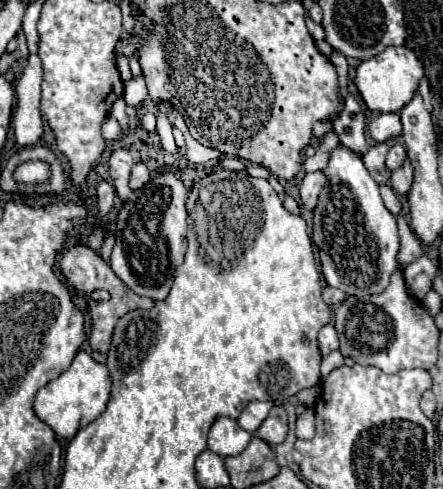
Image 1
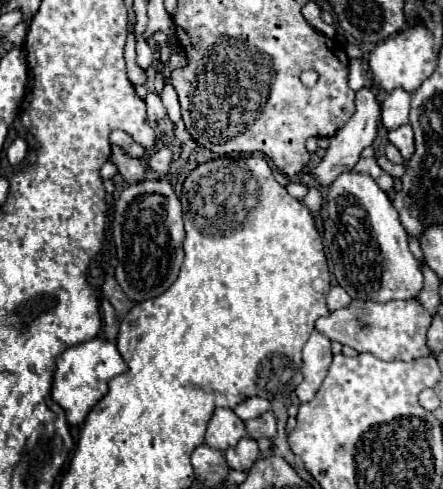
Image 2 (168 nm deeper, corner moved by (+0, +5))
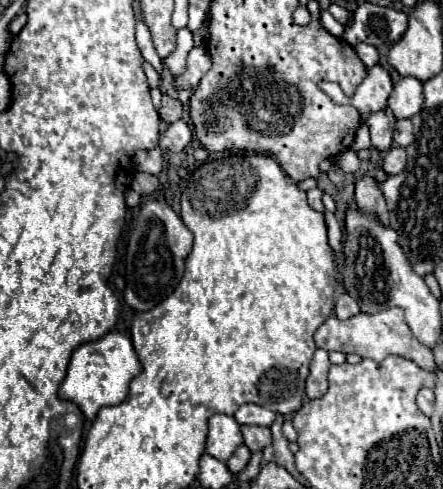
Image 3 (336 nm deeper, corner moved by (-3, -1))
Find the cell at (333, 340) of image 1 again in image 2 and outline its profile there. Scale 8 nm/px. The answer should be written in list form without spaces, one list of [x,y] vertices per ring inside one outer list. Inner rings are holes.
[[[313,331],[309,341],[303,347],[303,367],[301,367],[301,371],[303,371],[305,379],[295,389],[301,403],[307,403],[315,397],[323,379],[327,377],[327,369],[331,365],[331,359],[333,359],[331,339],[327,339],[319,331]]]

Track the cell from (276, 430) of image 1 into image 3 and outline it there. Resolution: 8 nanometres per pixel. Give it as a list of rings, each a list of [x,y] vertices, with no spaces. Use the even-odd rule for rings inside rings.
[[[244,425],[242,427],[244,435],[244,445],[250,451],[262,451],[272,443],[272,433],[268,427],[256,427],[256,425]]]

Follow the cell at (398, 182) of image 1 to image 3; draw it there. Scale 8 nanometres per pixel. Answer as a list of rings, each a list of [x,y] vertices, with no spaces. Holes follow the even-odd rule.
[[[398,119],[394,123],[394,143],[400,147],[408,147],[408,143],[412,143],[414,133],[412,133],[412,123],[410,119]]]

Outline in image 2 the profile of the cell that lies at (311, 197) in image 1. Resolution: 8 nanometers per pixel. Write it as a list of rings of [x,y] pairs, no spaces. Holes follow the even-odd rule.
[[[363,87],[361,91],[357,91],[357,97],[355,97],[355,115],[331,137],[331,145],[329,145],[325,157],[311,169],[311,175],[317,181],[317,185],[327,187],[337,177],[337,173],[341,173],[341,169],[355,167],[355,163],[361,157],[361,151],[373,143],[373,139],[377,135],[377,125],[379,125],[379,103],[377,103],[373,91]]]

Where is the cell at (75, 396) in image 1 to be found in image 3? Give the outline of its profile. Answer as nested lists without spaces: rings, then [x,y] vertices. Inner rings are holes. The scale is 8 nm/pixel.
[[[110,331],[104,337],[80,345],[70,359],[68,375],[60,387],[60,397],[74,401],[86,419],[94,419],[100,407],[122,403],[128,395],[130,381],[142,371],[140,359],[132,347],[132,339],[124,333]]]

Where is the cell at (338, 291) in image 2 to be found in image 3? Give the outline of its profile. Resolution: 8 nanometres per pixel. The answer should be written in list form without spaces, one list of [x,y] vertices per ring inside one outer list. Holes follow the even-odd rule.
[[[342,293],[338,297],[338,301],[336,301],[336,309],[334,311],[336,311],[338,319],[350,319],[350,317],[360,313],[360,307],[358,307],[358,303],[348,293]]]

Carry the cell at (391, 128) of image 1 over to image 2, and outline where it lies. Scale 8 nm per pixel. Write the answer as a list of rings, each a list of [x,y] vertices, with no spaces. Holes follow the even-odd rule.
[[[403,89],[391,91],[381,103],[381,123],[387,131],[397,129],[409,121],[411,95]]]

